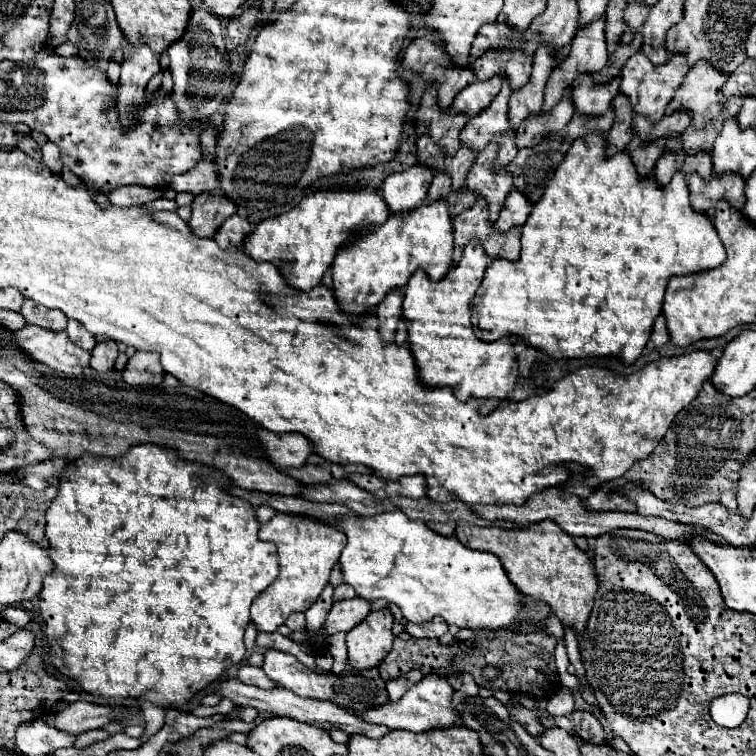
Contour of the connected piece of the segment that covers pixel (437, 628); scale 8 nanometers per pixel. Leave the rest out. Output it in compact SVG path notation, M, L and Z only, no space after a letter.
M435 617L429 623L423 625L415 625L415 623L407 623L407 633L413 637L441 637L447 633L447 623L443 623L443 619Z

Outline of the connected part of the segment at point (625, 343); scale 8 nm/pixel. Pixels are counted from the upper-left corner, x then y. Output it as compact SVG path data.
M585 135L583 139L575 139L575 143L567 151L565 159L555 169L551 181L547 183L541 199L533 205L533 211L521 229L521 257L515 263L507 263L507 259L491 259L491 265L487 267L483 283L481 283L483 293L479 295L479 299L473 301L471 323L473 323L475 335L479 339L497 341L499 337L505 337L505 335L519 335L531 347L547 351L555 359L587 357L587 355L615 355L627 363L633 363L641 355L641 351L651 335L655 317L661 313L663 295L665 295L669 277L713 269L725 261L727 253L719 239L719 233L715 231L715 225L711 223L711 217L699 215L699 211L691 211L691 199L689 199L691 193L687 191L685 175L681 171L677 171L673 175L671 183L667 183L667 185L659 185L655 177L639 179L639 175L635 175L635 167L631 167L631 159L627 159L627 155L623 155L623 151L613 157L603 155L603 143L607 143L607 135Z

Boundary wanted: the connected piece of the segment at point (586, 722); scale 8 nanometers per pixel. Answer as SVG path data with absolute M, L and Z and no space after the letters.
M573 711L571 719L575 723L575 733L589 743L601 743L603 737L603 727L599 725L599 721L593 717L593 713L589 711Z

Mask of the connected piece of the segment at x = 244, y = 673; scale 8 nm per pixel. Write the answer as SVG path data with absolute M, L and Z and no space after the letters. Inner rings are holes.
M241 665L239 671L237 671L237 679L247 683L247 685L257 685L261 689L273 689L275 683L263 675L263 669L261 667L251 667L251 665Z

